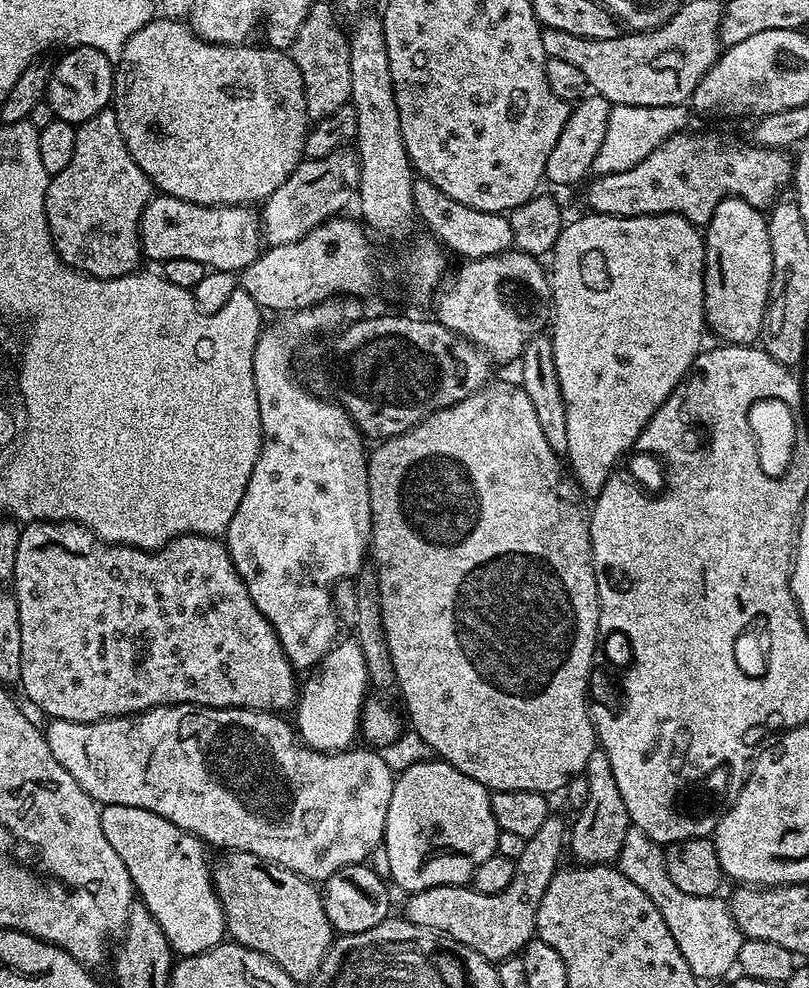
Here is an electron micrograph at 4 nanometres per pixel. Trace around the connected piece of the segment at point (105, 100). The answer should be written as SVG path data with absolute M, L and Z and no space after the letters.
M91 44L72 46L65 52L68 53L60 61L57 59L52 67L46 99L57 120L79 126L111 105L116 74L108 53L98 51Z

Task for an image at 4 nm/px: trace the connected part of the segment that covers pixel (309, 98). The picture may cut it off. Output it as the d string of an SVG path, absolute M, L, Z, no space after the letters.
M313 3L312 9L306 14L306 22L302 22L302 30L298 30L298 38L292 44L290 55L302 74L309 121L324 120L330 114L334 114L334 110L338 110L342 105L351 101L348 36L345 29L344 32L340 29L340 24L336 21L336 12L330 5Z

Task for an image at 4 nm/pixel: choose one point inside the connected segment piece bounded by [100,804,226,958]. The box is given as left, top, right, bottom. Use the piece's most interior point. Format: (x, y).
(169, 868)

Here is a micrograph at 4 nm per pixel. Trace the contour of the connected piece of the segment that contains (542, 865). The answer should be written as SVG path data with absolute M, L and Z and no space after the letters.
M550 814L538 829L536 836L526 840L522 858L515 860L514 882L498 894L482 894L475 887L447 884L430 890L411 893L404 904L403 919L423 928L433 928L454 938L482 954L486 959L499 962L507 956L523 953L524 947L536 936L538 906L542 894L550 886L557 868L561 867L560 855L566 852L566 820Z

